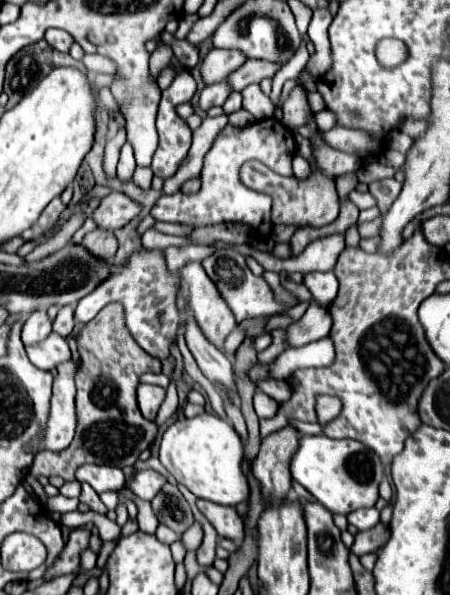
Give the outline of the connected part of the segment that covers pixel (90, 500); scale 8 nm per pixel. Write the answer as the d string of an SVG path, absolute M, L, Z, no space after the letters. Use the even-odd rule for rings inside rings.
M83 484L81 486L81 494L79 494L79 500L83 502L83 504L87 504L93 512L99 512L99 514L107 514L107 508L105 508L105 504L99 500L99 496L97 496L97 492L89 486L89 484Z

